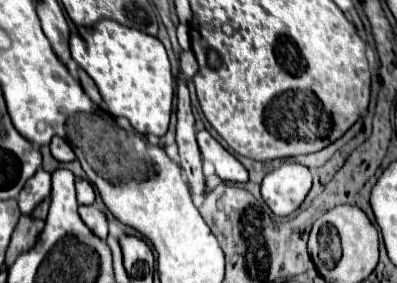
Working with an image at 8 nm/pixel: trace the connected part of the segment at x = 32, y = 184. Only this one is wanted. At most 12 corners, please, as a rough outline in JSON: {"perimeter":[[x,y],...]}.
{"perimeter":[[38,170],[18,196],[22,214],[30,214],[50,194],[50,174]]}

